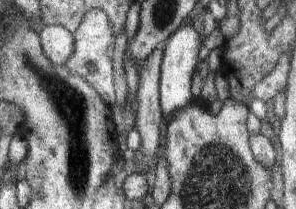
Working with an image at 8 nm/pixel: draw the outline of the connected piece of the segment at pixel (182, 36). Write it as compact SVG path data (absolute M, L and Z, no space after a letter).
M192 23L188 26L181 26L180 29L173 33L163 44L162 63L160 64L159 75L159 94L160 107L166 118L171 113L183 108L187 103L193 101L191 94L192 77L195 71L199 69L198 52L202 46L200 31L196 30Z

